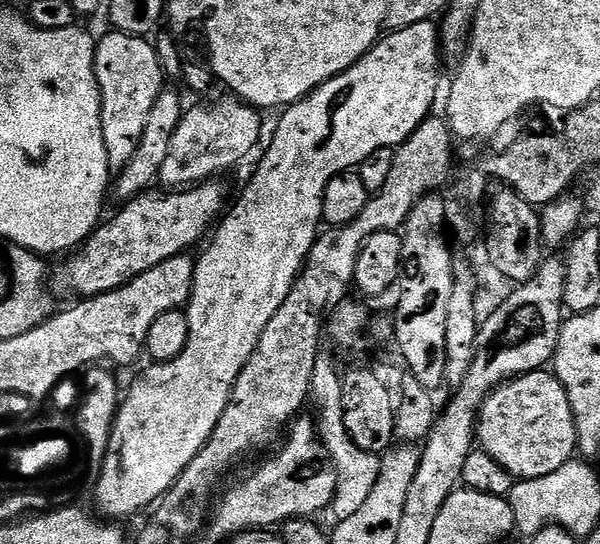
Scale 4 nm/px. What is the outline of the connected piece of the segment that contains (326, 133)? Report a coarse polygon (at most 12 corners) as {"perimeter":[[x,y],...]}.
{"perimeter":[[432,20],[280,114],[196,258],[189,342],[120,402],[95,486],[148,510],[301,275],[335,175],[434,112]]}

